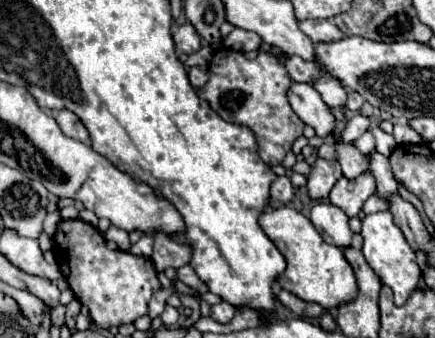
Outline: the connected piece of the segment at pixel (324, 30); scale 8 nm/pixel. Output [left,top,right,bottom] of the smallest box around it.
[300,19,344,43]

